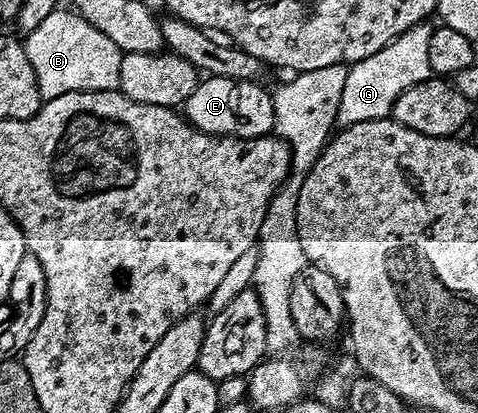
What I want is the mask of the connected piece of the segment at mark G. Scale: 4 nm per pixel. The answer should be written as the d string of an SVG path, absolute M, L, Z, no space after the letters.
M428 22L417 23L371 57L349 67L342 101L338 104L336 126L344 129L367 120L388 118L394 101L411 85L432 78L430 69L430 39L434 30Z

